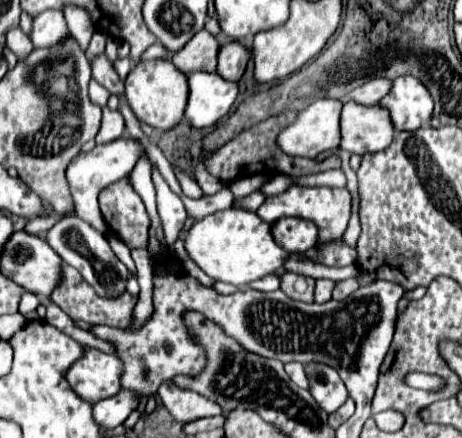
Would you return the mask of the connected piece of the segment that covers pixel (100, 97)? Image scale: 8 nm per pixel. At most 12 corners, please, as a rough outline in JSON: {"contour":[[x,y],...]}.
{"contour":[[91,81],[89,93],[91,101],[107,105],[109,93],[97,81]]}

